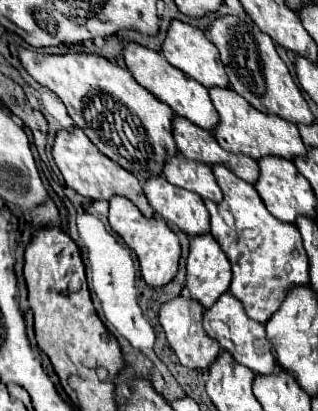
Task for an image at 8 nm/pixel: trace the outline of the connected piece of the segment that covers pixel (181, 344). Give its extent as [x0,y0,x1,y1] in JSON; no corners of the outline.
[160,295,220,369]

